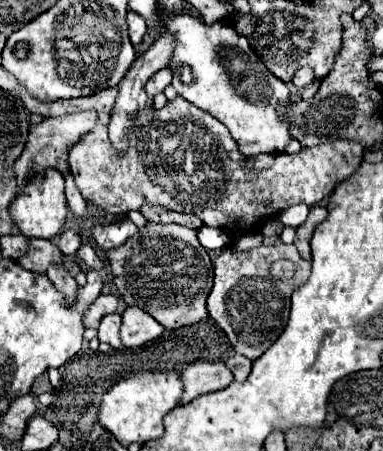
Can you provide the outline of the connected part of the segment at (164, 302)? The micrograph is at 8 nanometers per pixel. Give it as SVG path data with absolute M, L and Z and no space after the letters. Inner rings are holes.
M149 222L141 232L127 240L121 248L109 250L107 258L113 268L115 286L121 298L129 306L139 306L149 312L163 328L175 330L183 326L193 326L199 320L207 318L207 296L213 288L213 264L209 252L199 244L197 232L179 224L155 224Z

